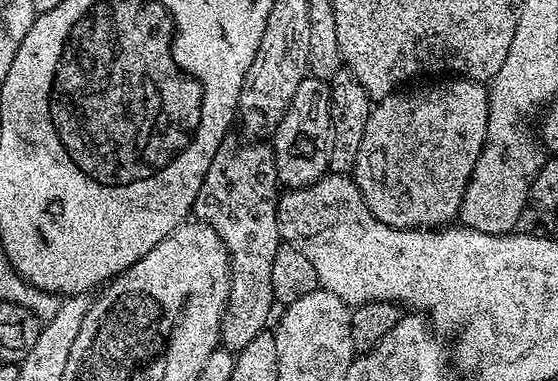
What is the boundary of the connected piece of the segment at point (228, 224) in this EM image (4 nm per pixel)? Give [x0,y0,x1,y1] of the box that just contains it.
[192,138,283,353]

